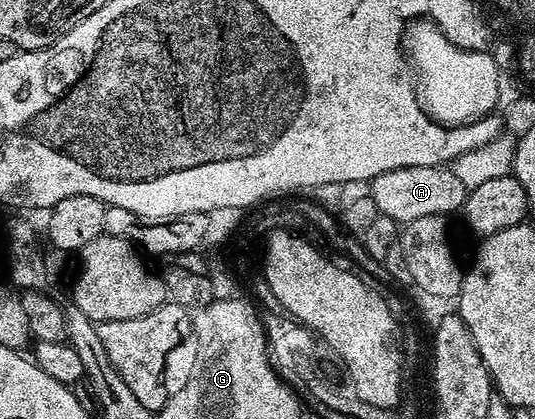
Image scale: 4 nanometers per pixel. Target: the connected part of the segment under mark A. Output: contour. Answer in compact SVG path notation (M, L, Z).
M430 165L429 167L397 167L393 171L385 171L369 182L369 195L373 203L379 208L380 214L391 221L406 223L413 219L421 219L424 215L452 215L458 214L463 208L469 190L465 183L457 179L451 167Z

